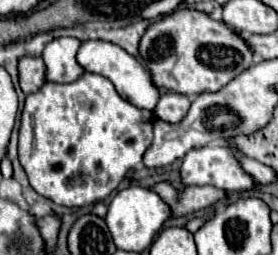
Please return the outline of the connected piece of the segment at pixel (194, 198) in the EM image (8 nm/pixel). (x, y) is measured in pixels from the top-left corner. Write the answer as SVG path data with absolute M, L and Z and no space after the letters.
M159 181L149 189L155 191L171 207L171 219L193 215L195 211L213 205L217 199L225 195L215 187L197 187L197 185L179 191L169 181Z

